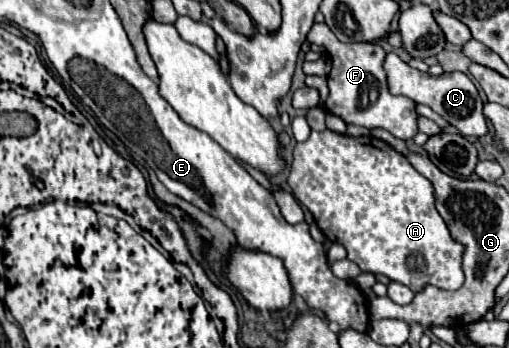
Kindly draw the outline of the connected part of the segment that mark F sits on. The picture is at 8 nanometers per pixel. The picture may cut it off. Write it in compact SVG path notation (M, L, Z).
M315 23L307 35L311 44L323 45L333 61L333 69L327 77L329 97L343 101L343 121L347 125L361 125L367 129L385 129L397 139L413 139L417 135L417 103L407 97L395 97L387 87L387 73L383 69L383 59L387 53L381 45L373 43L341 43L325 23Z

